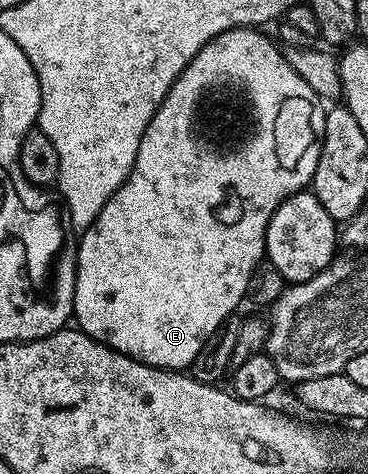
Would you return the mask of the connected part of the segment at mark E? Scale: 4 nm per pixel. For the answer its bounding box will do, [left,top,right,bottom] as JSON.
[73,27,326,371]

